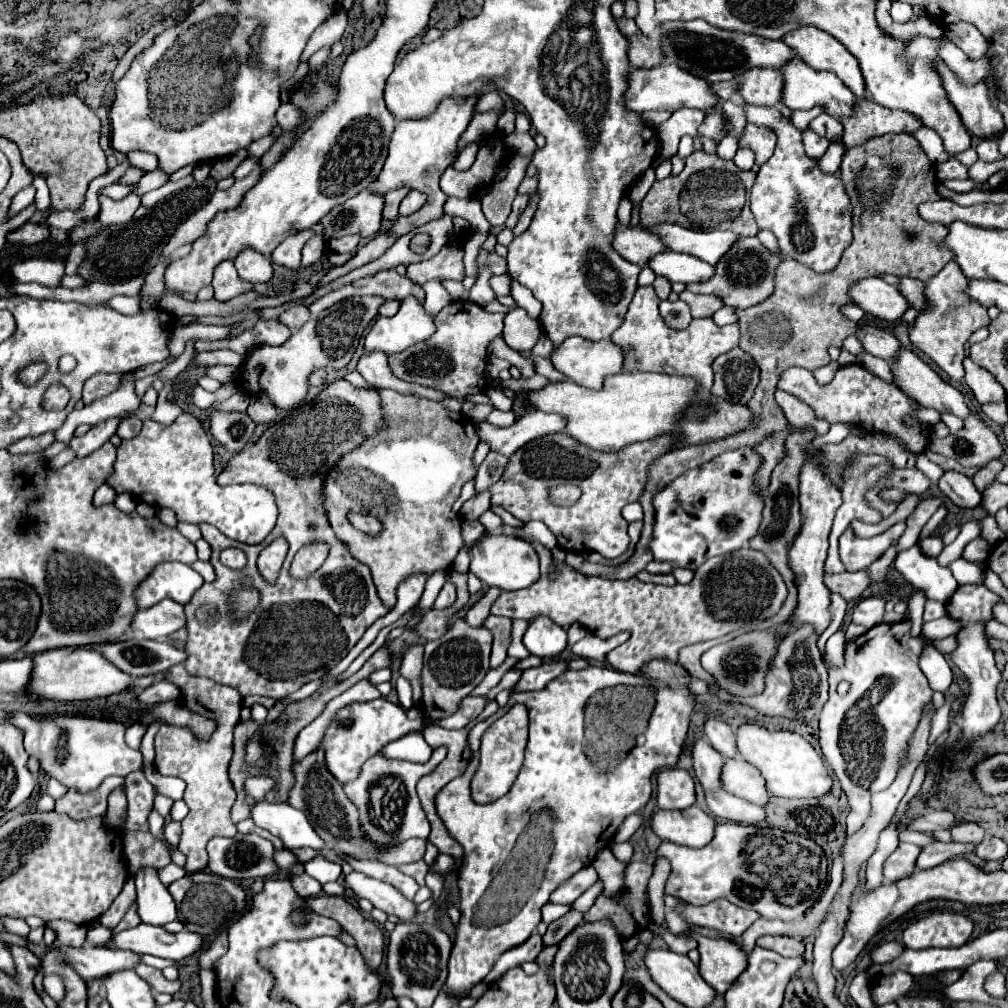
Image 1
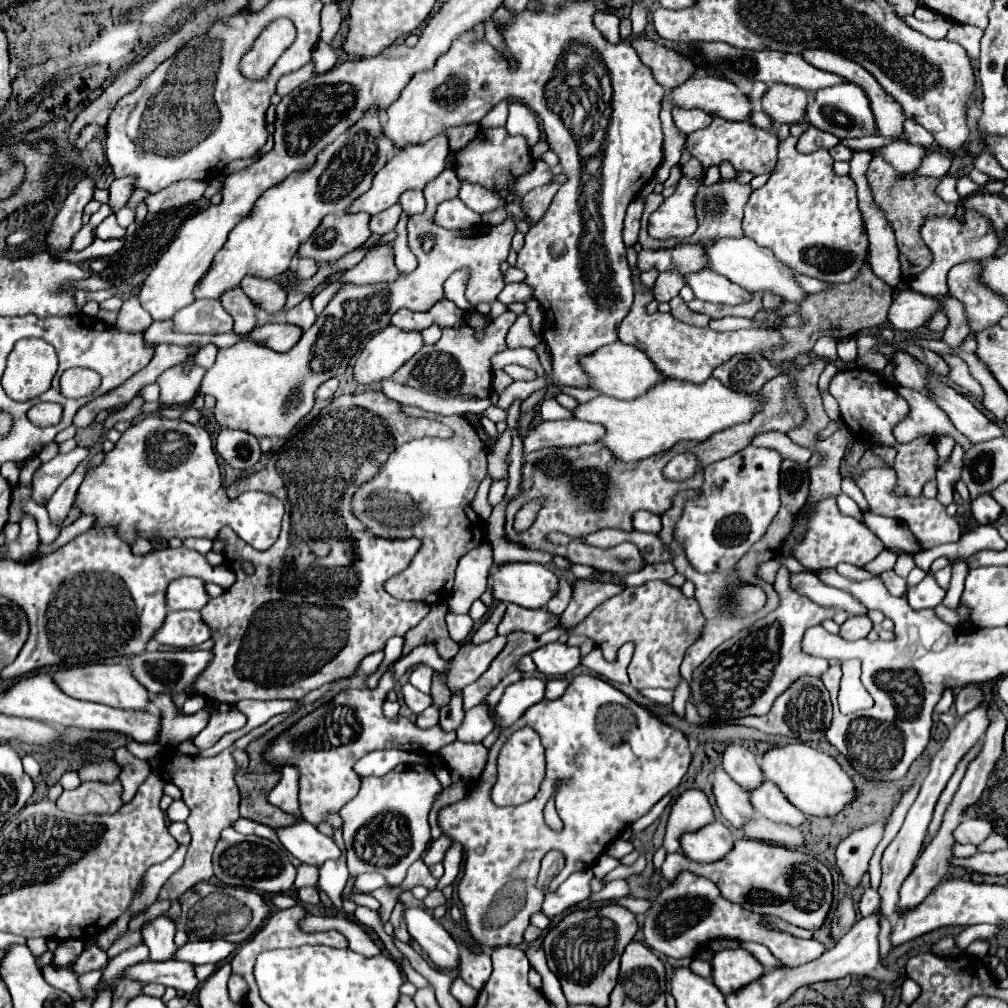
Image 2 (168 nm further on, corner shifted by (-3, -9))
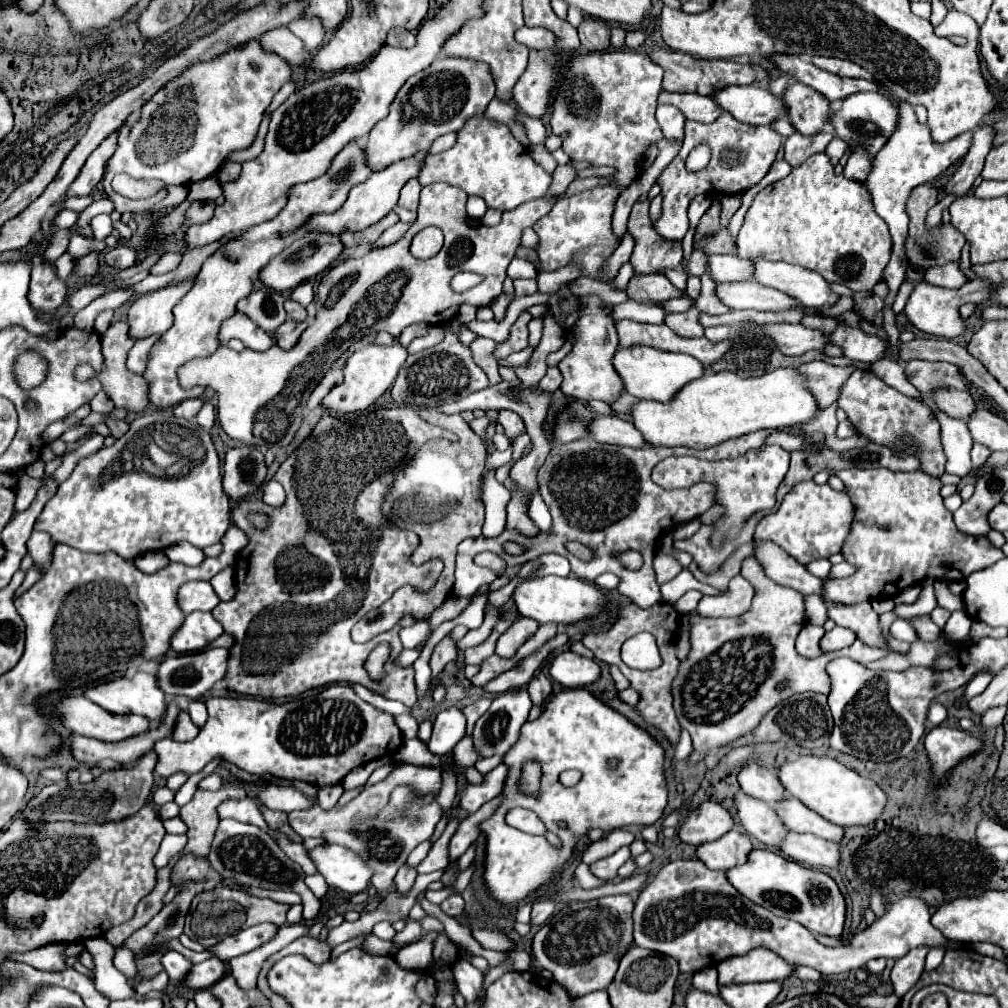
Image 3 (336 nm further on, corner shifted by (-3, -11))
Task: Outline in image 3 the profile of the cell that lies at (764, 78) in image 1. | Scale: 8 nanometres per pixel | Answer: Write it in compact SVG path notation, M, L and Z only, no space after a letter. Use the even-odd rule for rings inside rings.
M791 83L783 95L793 127L803 135L817 135L829 123L829 101L803 83Z

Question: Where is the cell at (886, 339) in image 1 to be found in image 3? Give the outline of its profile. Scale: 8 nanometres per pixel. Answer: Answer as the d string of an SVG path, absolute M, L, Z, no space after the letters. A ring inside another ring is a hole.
M935 391L931 397L943 413L955 419L967 421L977 409L975 399L967 391Z

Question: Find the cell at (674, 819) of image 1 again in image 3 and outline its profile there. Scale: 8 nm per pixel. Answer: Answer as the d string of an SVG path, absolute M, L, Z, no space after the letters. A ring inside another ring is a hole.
M729 831L721 839L713 843L703 843L697 847L697 857L703 859L703 863L709 869L729 871L731 867L737 867L747 861L747 855L751 853L753 845L751 839L745 833Z

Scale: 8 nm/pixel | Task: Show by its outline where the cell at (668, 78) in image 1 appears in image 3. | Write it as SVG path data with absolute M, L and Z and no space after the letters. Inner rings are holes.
M755 85L725 87L713 97L723 107L723 111L749 125L773 125L781 113L787 111L787 105L781 97Z

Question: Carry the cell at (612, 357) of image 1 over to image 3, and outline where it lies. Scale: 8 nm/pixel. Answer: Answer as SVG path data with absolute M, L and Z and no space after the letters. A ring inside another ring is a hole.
M629 347L617 349L615 353L615 369L623 377L627 393L639 399L653 399L653 401L671 401L687 383L705 375L705 367L701 361L693 359L685 353L667 353L653 347Z

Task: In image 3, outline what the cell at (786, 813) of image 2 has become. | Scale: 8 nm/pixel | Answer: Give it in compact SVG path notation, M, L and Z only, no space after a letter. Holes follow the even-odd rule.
M787 797L783 803L775 805L775 811L779 813L779 817L783 817L783 823L787 825L789 831L795 833L813 833L817 837L841 843L845 829L839 825L829 823L827 819L823 819L821 815L817 815L815 811L807 809L799 799L795 797Z

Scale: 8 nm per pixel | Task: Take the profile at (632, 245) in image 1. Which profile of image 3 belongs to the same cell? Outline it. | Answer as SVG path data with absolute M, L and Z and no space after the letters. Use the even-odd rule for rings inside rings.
M709 255L709 273L717 283L733 283L733 281L751 281L755 265L749 259L739 259L737 255Z

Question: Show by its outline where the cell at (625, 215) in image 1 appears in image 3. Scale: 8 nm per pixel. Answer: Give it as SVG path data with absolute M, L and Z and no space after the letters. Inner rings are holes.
M681 297L681 299L671 299L671 301L667 301L667 305L663 305L663 309L667 309L667 313L669 311L687 311L687 309L691 309L693 307L693 301L691 301L691 297Z

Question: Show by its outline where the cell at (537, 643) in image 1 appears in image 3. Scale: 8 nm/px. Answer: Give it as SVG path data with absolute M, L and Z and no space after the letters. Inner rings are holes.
M563 651L557 655L549 669L551 677L567 689L587 687L601 677L601 667L593 659L585 659L573 651Z

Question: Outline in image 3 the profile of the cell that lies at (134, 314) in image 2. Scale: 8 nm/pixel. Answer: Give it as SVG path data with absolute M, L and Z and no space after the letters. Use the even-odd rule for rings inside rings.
M117 321L113 323L107 333L101 335L101 353L103 353L103 369L99 373L99 381L103 383L103 391L107 397L113 401L115 409L125 409L125 411L145 411L147 409L147 381L141 375L131 373L125 367L127 353L133 347L135 341L127 339L127 321Z

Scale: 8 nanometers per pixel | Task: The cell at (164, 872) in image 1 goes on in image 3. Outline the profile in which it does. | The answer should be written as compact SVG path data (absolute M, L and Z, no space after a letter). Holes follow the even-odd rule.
M120 946L116 949L113 963L115 967L127 977L129 982L132 982L137 973L136 964L134 962L132 952L126 947Z

